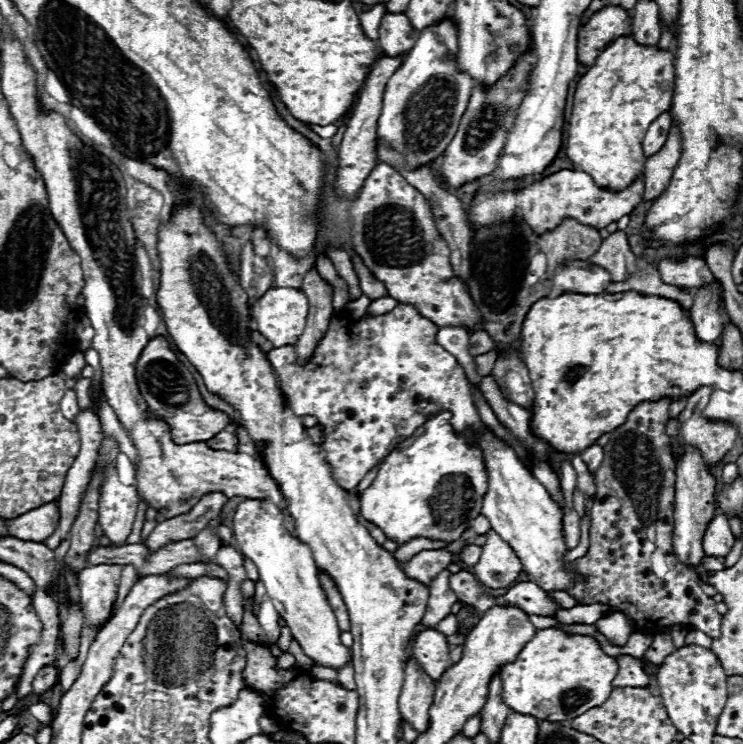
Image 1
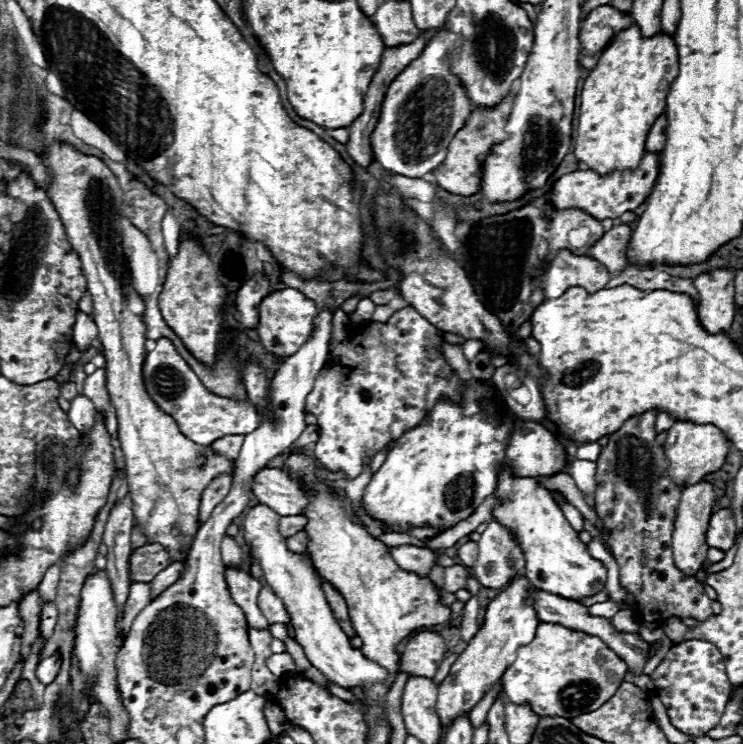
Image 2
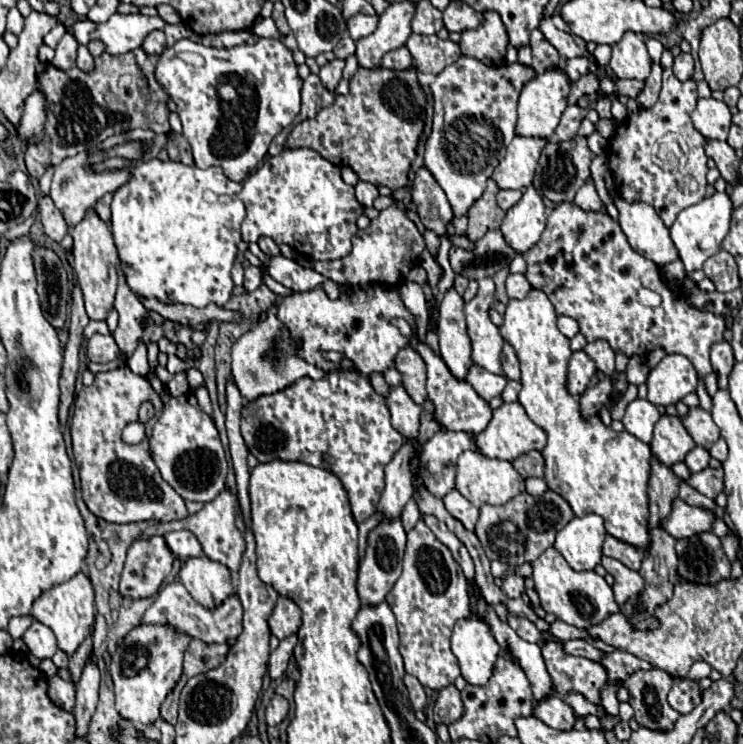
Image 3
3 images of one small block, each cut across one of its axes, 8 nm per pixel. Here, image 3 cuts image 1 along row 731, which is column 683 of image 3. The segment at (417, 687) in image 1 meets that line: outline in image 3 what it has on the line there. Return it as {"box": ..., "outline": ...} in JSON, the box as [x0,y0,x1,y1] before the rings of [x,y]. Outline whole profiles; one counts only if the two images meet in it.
{"box":[680,406,720,448],"outline":[[[700,406],[696,408],[690,408],[688,414],[684,418],[680,418],[684,428],[688,430],[688,434],[694,438],[694,442],[698,446],[704,446],[704,448],[710,448],[718,438],[720,438],[720,432],[718,432],[718,426],[714,424],[710,412],[702,410]]]}

